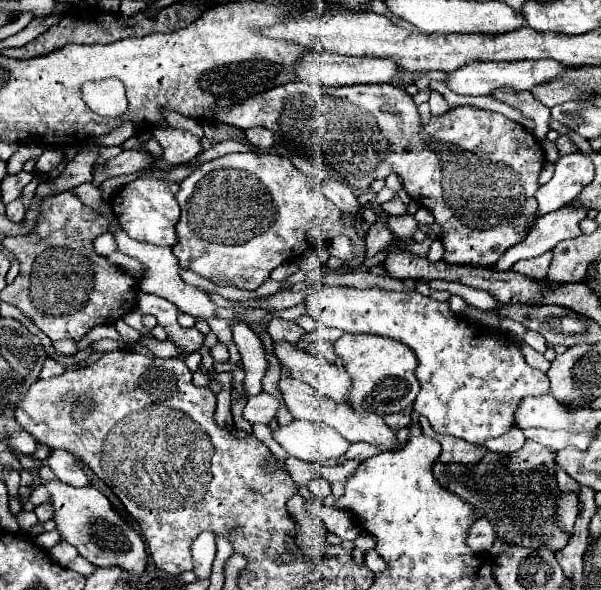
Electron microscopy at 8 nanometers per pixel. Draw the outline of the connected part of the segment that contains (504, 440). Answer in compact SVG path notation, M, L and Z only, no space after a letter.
M512 427L508 433L496 437L496 439L488 439L488 443L484 443L484 447L488 451L496 451L496 453L514 453L524 445L526 437L520 429Z

